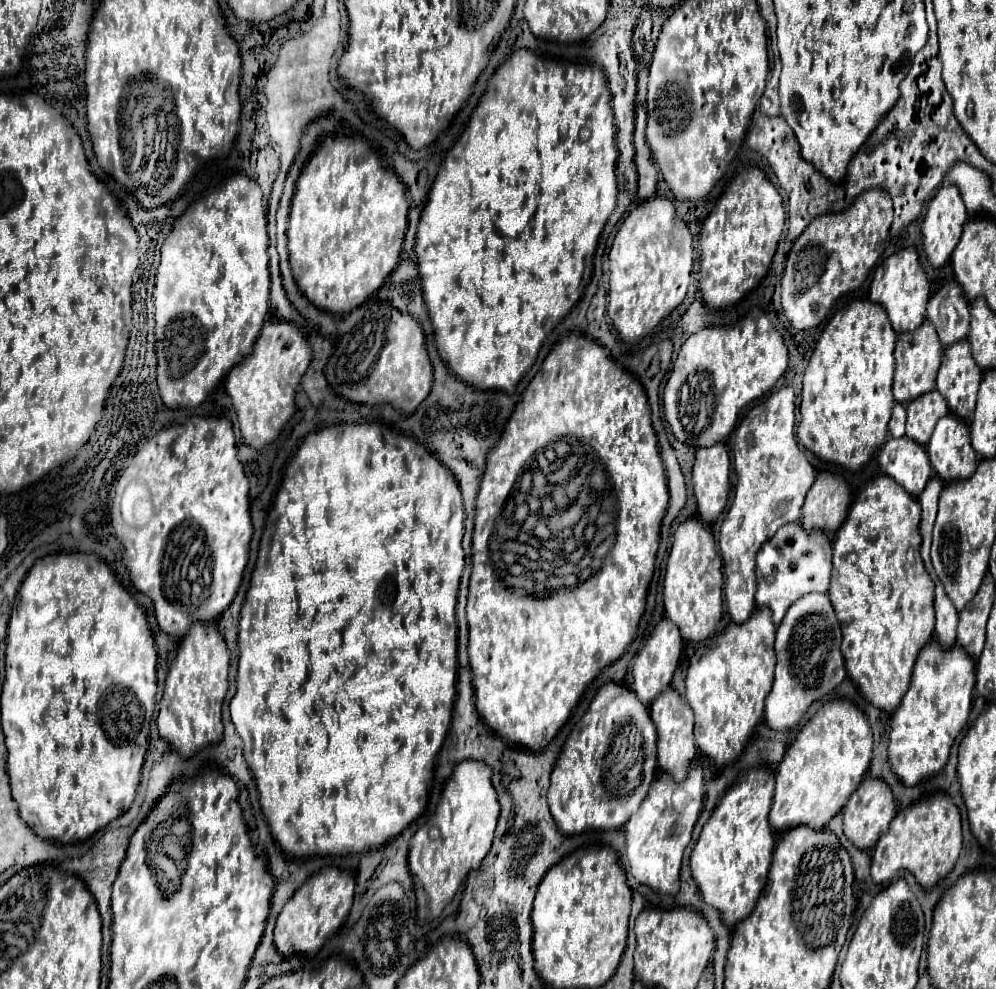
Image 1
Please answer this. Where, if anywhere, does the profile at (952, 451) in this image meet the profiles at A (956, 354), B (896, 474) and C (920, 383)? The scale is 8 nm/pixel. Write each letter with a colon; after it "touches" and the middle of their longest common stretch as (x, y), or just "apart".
A: touches (957, 416)
B: touches (929, 460)
C: apart

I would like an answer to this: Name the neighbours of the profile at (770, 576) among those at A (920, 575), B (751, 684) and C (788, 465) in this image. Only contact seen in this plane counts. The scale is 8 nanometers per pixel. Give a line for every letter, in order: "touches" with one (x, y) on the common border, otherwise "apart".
A: touches (831, 563)
B: touches (771, 613)
C: touches (757, 553)

